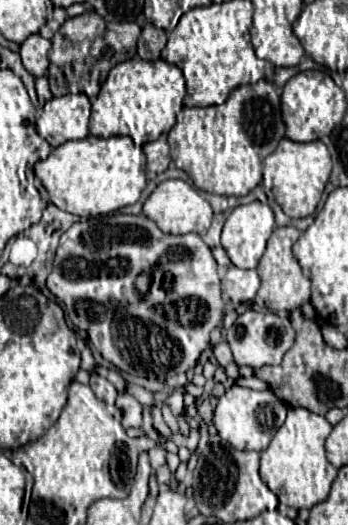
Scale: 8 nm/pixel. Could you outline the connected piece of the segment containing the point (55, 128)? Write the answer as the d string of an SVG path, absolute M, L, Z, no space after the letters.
M63 95L45 103L37 119L37 131L51 147L89 135L91 102L87 95Z

